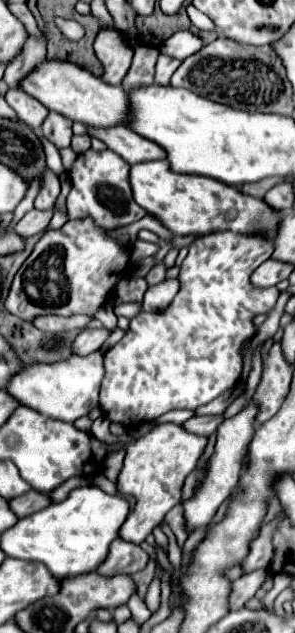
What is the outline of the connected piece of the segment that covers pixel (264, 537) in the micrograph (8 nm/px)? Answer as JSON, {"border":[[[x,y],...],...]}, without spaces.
{"border":[[[273,519],[269,525],[263,525],[259,531],[259,537],[253,541],[249,555],[245,557],[245,561],[241,563],[245,571],[255,571],[255,569],[265,569],[269,565],[269,561],[273,559],[273,531],[277,529],[279,521]]]}

